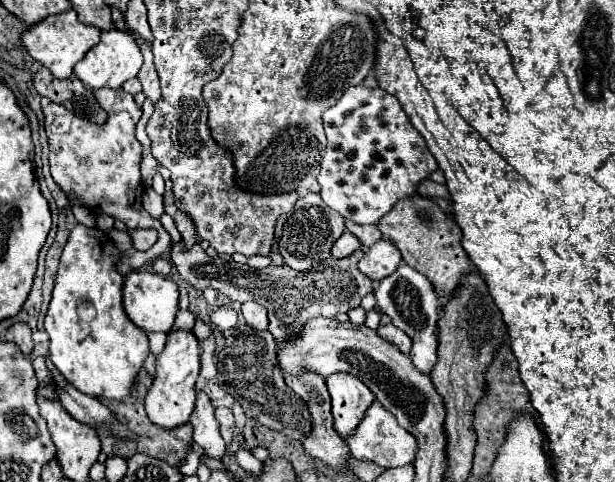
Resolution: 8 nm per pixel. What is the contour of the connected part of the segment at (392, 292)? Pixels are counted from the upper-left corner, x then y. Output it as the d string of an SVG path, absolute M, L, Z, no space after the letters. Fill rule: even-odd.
M402 263L392 275L384 277L378 285L378 289L374 291L376 297L376 305L382 313L386 313L392 323L406 331L408 337L412 339L412 351L410 351L410 359L416 365L416 369L420 369L422 373L430 373L434 363L438 361L436 349L438 349L438 295L434 291L434 285L430 283L428 277L424 277L422 273L418 273L416 269L412 269L410 265Z

